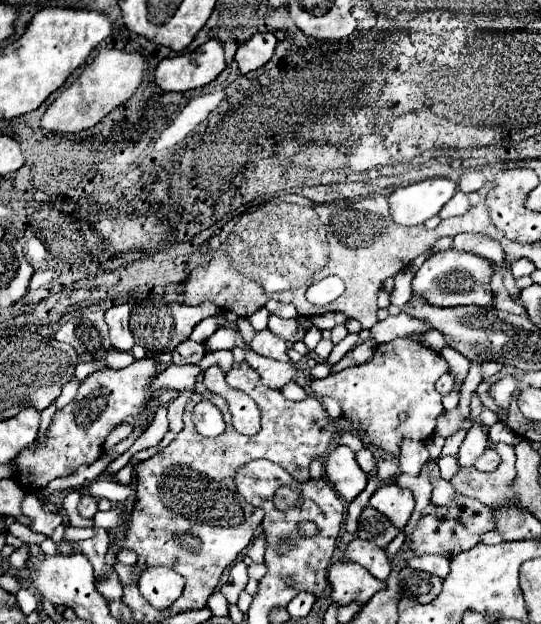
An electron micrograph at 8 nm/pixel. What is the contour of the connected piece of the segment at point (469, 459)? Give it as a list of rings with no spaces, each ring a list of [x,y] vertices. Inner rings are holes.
[[[474,393],[472,395],[472,401],[470,401],[472,429],[468,429],[466,439],[460,445],[460,453],[458,453],[458,467],[460,469],[474,467],[476,457],[480,457],[480,453],[484,453],[486,447],[488,447],[488,435],[486,435],[486,431],[482,429],[482,423],[480,423],[480,407],[482,407],[480,405],[480,399]]]

